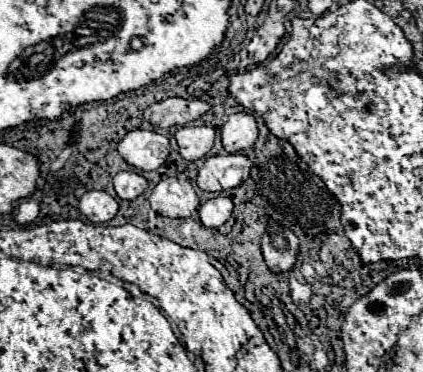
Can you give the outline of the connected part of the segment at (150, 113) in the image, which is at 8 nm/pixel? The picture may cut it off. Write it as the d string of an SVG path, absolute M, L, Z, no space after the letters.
M173 97L147 107L143 111L143 117L155 127L171 127L171 125L187 125L199 119L207 111L209 111L209 103L201 99Z

